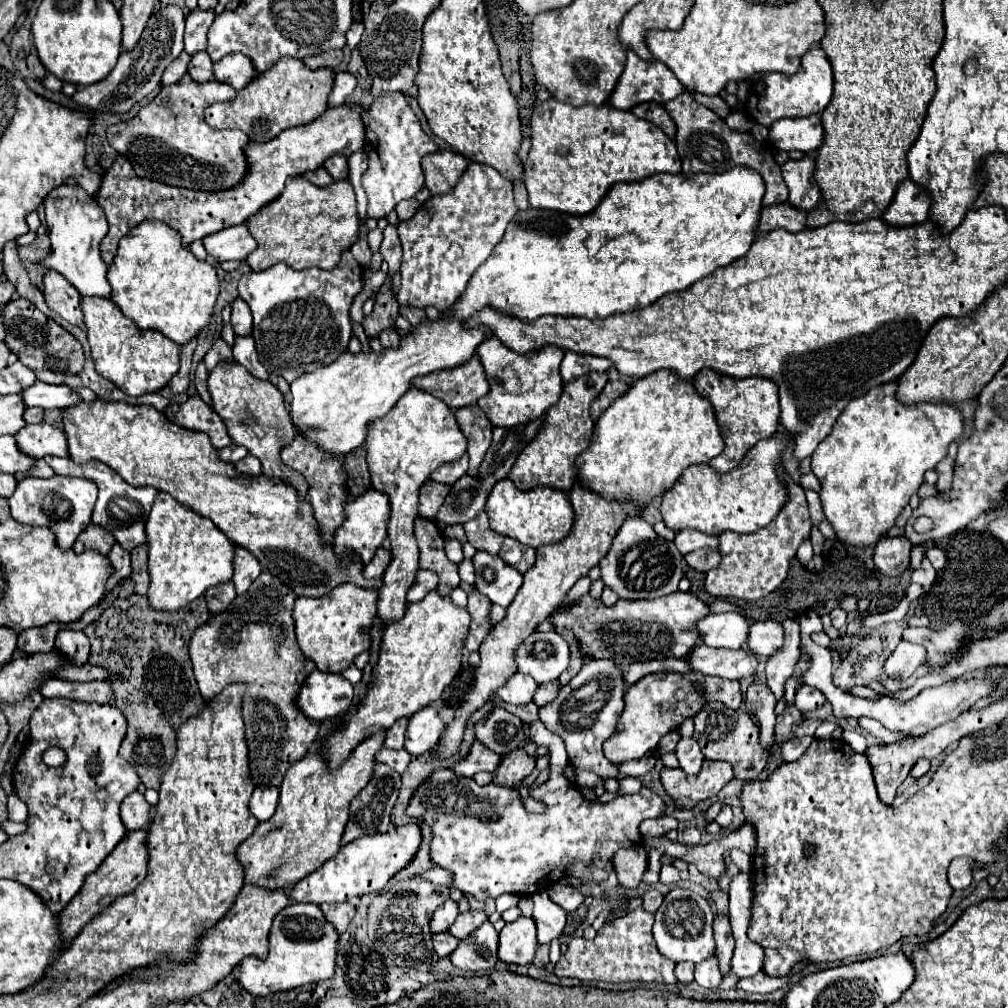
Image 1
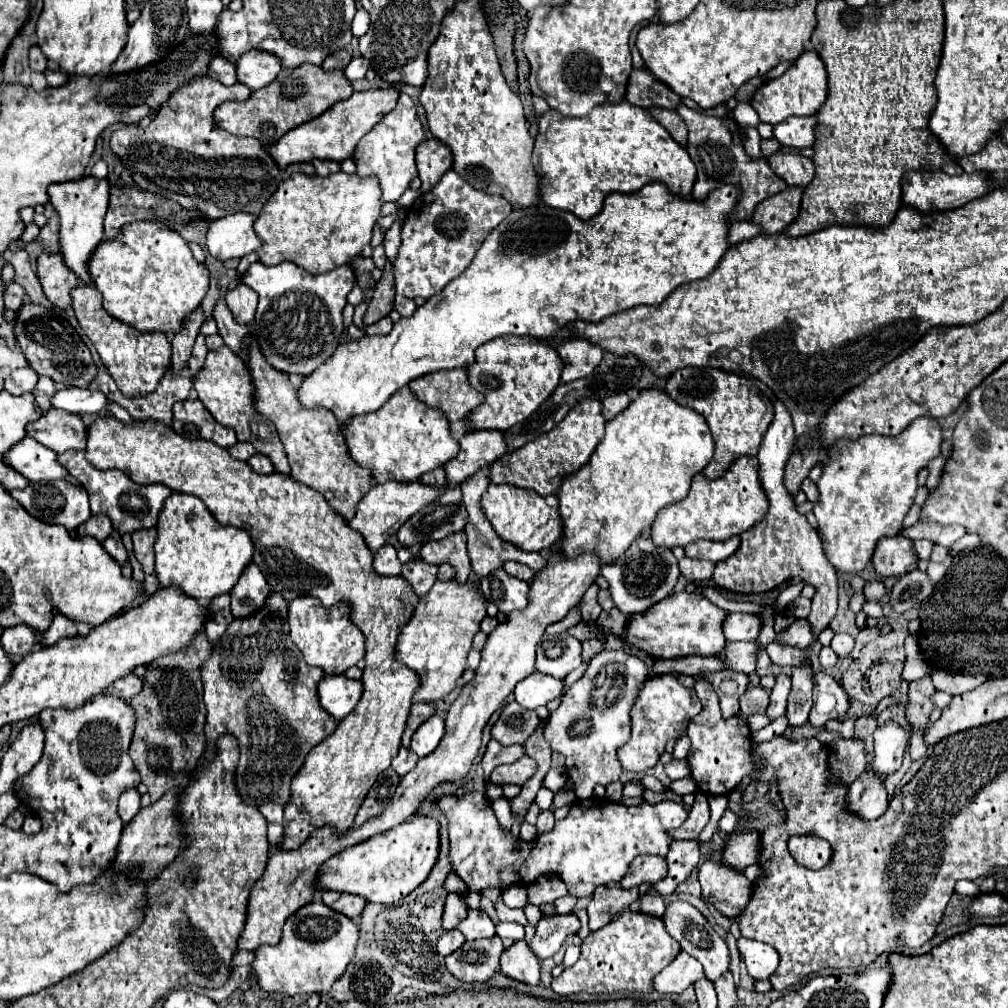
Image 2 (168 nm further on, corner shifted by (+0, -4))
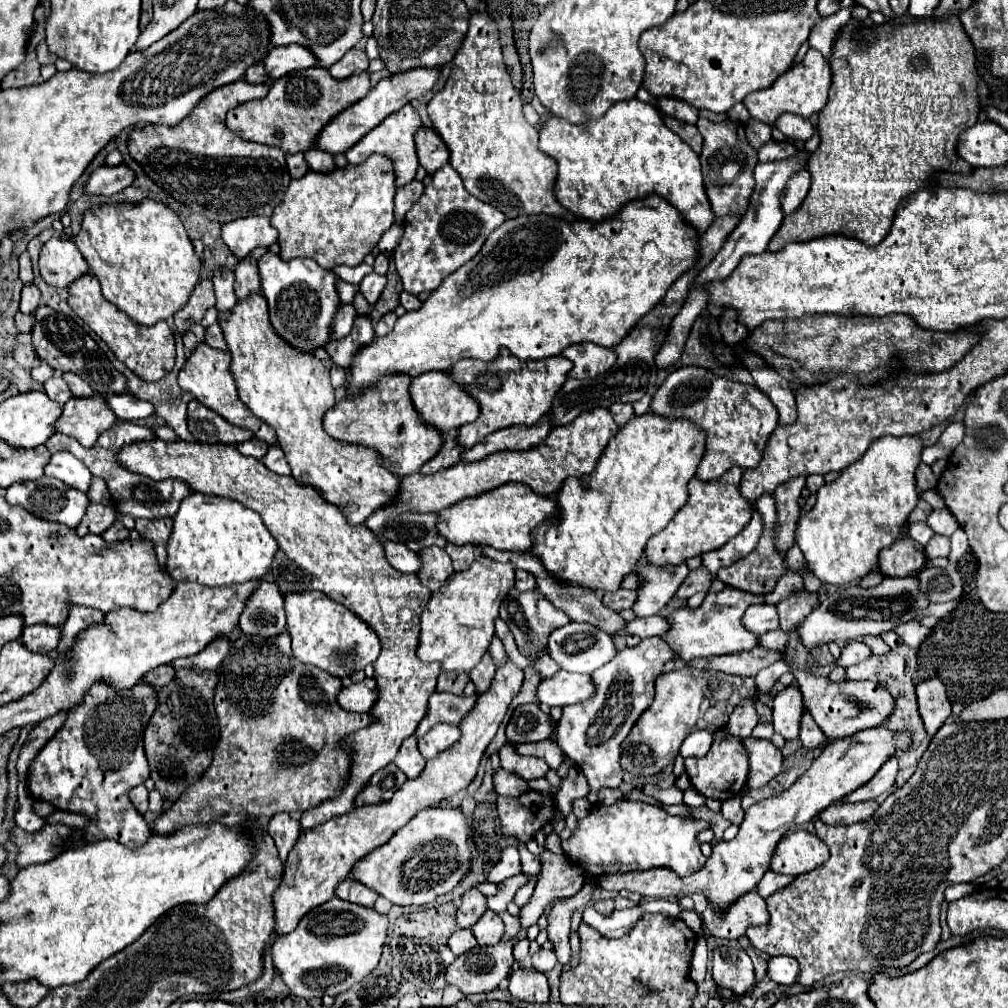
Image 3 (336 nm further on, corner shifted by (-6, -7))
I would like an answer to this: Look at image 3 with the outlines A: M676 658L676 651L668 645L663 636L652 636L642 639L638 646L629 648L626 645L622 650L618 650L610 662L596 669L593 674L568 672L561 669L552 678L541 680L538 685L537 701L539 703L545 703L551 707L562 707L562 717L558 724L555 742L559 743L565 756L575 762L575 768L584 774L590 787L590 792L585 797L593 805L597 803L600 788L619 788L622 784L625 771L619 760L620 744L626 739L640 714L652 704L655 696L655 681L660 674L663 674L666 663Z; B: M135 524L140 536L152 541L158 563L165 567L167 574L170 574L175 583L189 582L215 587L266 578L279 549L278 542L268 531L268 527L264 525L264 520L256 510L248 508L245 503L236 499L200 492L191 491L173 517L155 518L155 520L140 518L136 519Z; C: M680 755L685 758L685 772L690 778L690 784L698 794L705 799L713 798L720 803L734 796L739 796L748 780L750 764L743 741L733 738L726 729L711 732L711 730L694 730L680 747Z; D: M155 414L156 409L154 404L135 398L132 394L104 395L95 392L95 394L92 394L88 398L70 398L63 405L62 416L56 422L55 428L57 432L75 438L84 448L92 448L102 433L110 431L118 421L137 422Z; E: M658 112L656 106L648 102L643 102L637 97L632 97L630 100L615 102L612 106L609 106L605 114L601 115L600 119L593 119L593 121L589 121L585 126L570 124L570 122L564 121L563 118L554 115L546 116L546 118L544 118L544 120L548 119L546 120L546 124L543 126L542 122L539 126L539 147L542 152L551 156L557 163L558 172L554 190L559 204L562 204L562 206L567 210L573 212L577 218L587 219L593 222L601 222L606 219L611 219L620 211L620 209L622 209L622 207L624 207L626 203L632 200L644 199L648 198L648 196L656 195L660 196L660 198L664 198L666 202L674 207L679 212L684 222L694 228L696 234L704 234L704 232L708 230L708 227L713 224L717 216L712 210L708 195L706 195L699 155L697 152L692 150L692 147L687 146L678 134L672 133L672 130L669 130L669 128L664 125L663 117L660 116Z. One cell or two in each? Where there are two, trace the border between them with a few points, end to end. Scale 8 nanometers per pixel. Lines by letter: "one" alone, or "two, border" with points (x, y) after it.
A: two, border (591, 674), (591, 677), (597, 684), (594, 695), (587, 700), (567, 704), (562, 707)
B: two, border (173, 517), (171, 533), (166, 545), (165, 566)
C: two, border (714, 734), (710, 748), (703, 756), (689, 756), (685, 759)
D: two, border (106, 395), (107, 403), (119, 420)
E: one

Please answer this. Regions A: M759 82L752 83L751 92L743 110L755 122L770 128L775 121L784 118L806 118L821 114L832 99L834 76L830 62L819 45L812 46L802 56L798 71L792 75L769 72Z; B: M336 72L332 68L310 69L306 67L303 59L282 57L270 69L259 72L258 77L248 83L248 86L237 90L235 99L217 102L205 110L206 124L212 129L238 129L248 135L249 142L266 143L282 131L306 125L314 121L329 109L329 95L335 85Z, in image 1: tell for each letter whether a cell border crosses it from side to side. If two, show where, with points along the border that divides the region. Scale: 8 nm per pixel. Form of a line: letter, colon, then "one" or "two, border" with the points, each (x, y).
A: one
B: one

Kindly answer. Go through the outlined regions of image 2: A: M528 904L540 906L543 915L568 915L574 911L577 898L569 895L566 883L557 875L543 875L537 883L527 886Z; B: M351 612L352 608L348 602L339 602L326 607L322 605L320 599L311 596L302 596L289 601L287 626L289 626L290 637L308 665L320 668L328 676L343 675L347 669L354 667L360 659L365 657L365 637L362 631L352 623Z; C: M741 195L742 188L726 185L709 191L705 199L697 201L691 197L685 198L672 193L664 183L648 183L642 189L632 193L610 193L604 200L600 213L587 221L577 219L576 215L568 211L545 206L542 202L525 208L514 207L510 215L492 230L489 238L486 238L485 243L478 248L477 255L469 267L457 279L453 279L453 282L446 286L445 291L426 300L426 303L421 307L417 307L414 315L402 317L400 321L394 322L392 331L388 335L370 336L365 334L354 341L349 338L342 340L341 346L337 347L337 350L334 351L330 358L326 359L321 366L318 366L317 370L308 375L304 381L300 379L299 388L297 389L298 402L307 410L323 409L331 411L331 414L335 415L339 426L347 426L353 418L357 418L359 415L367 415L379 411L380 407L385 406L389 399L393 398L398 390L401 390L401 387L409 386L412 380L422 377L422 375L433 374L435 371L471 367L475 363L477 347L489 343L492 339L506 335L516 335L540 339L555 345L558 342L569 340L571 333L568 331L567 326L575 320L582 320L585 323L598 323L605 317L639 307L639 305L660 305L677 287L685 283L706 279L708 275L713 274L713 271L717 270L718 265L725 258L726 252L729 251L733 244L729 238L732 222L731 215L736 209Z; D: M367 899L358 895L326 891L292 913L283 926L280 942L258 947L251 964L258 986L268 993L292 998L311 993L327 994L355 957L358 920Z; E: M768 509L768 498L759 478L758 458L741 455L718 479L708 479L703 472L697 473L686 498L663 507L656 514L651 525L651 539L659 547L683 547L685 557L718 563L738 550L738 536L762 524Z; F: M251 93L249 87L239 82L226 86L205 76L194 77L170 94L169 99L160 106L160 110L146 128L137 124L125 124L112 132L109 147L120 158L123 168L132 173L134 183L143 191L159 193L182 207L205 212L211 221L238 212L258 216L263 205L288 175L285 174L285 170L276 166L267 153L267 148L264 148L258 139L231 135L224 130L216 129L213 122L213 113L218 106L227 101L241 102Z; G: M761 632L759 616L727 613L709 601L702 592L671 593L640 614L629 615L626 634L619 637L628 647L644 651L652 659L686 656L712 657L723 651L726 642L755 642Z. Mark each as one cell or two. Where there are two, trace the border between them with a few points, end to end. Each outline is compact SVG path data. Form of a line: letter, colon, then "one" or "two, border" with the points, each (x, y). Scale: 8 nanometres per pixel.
A: two, border (568, 895), (565, 894), (540, 906)
B: one
C: one
D: two, border (319, 895), (320, 899), (331, 909), (357, 923)
E: two, border (737, 537), (720, 541), (699, 539), (690, 542), (683, 548)
F: one
G: two, border (727, 613), (722, 619), (722, 633), (727, 641)

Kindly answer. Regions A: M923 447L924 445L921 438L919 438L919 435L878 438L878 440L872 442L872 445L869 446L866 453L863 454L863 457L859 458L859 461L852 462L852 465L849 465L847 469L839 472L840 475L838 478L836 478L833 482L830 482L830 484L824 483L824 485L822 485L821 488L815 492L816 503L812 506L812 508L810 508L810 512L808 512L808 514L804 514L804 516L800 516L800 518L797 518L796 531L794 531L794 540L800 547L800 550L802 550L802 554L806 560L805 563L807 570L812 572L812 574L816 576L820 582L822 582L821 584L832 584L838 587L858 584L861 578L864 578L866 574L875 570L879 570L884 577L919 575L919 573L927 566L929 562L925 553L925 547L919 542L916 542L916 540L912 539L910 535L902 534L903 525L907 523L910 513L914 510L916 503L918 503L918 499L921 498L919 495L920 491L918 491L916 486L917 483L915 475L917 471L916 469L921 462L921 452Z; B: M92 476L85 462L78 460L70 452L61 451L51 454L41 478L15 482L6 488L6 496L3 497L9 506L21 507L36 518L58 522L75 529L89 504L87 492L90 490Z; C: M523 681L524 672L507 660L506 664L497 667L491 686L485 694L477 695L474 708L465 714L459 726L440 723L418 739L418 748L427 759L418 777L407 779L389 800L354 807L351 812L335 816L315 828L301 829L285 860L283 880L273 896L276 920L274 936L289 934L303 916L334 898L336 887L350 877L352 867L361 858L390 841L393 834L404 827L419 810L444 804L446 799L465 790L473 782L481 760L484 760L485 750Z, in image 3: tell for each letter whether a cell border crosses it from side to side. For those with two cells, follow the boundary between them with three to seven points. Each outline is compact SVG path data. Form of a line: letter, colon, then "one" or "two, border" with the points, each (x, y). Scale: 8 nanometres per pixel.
A: two, border (902, 534), (878, 554), (877, 569)
B: two, border (44, 475), (60, 479), (67, 485), (86, 494)
C: two, border (459, 726), (459, 740), (448, 749), (427, 759)

